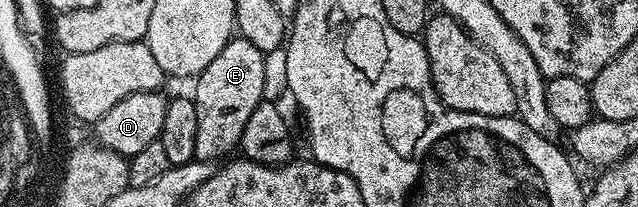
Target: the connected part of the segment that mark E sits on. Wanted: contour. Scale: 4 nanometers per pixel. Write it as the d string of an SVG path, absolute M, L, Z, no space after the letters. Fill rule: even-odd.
M230 38L227 46L219 50L215 62L211 62L211 66L204 68L200 76L196 77L197 93L192 93L191 96L195 102L195 114L199 117L195 130L196 159L217 162L228 157L228 152L240 145L247 118L251 118L255 106L259 106L265 99L264 65L265 53L259 50L259 46L251 46L251 42L240 38Z

